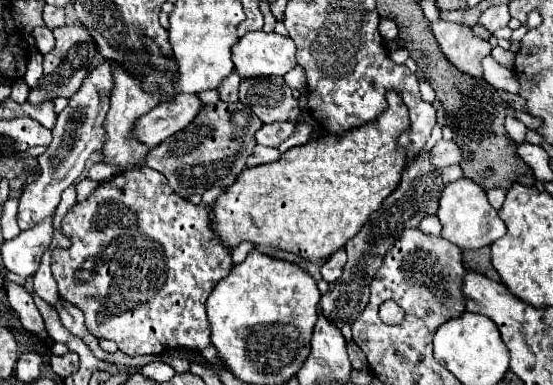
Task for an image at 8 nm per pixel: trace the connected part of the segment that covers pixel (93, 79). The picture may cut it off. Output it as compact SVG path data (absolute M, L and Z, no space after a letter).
M102 62L84 78L80 90L72 98L68 98L68 106L58 114L58 120L52 130L52 142L42 156L38 156L38 176L36 182L30 182L22 196L18 208L18 226L22 230L34 228L40 220L54 214L60 194L64 188L76 182L76 178L84 170L84 162L88 156L102 148L104 142L104 128L102 122L108 112L108 92L112 90L112 70L108 62Z

